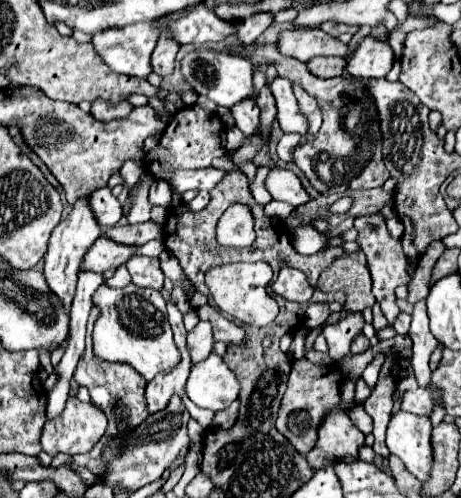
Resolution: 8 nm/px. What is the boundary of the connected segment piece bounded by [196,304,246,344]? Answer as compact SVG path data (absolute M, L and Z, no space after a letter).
M210 304L202 306L196 310L200 320L208 320L212 324L212 332L214 332L214 340L216 342L226 342L226 344L240 344L246 336L244 330L240 326L236 326L234 322L226 320L216 308L212 308Z

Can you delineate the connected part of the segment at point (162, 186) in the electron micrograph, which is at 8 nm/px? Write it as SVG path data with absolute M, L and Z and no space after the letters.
M155 180L149 189L148 198L152 205L160 205L167 208L172 199L172 192L166 182Z

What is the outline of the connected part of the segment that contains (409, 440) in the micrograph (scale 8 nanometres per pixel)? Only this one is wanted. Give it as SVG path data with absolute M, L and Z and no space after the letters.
M406 412L392 414L386 432L386 446L404 462L408 472L412 472L420 482L426 482L426 478L430 478L432 466L430 440L432 440L430 418Z

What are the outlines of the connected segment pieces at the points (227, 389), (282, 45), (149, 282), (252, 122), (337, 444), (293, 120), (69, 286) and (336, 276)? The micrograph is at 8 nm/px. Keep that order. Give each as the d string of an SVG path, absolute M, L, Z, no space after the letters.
M212 352L210 358L192 366L186 382L186 394L196 406L218 412L238 398L240 382L224 364L222 356Z
M298 28L280 34L278 48L284 56L292 56L300 62L308 62L316 56L340 56L346 58L352 54L348 44L338 38L328 36L320 28Z
M134 256L130 258L130 262L126 262L130 274L132 274L132 282L140 288L154 288L154 290L162 290L164 284L164 274L160 270L160 262L158 258L146 258L146 256Z
M246 100L246 102L240 102L232 108L232 116L236 120L236 126L246 134L246 136L260 136L260 128L258 128L258 116L260 116L260 110L256 106L256 100Z
M334 410L324 418L318 430L318 444L306 454L306 460L314 470L322 470L334 462L356 460L364 438L346 412Z
M276 78L274 82L270 82L270 88L272 88L272 94L276 98L276 106L278 106L276 118L280 122L282 132L292 132L292 134L304 136L308 130L308 122L306 122L306 116L298 110L290 80Z
M82 196L82 198L78 198L78 202L74 202L72 212L64 220L60 220L60 224L54 228L54 232L50 236L50 246L48 246L48 252L44 256L44 260L46 260L44 276L46 276L46 282L48 282L50 290L64 302L66 308L70 308L70 300L74 296L74 288L76 288L82 258L100 234L102 234L102 230L100 230L96 218L94 218L94 212L90 210L88 196Z
M362 250L344 252L344 256L336 258L326 270L322 270L318 288L322 292L342 290L346 294L348 312L362 312L366 306L374 304L372 280Z

